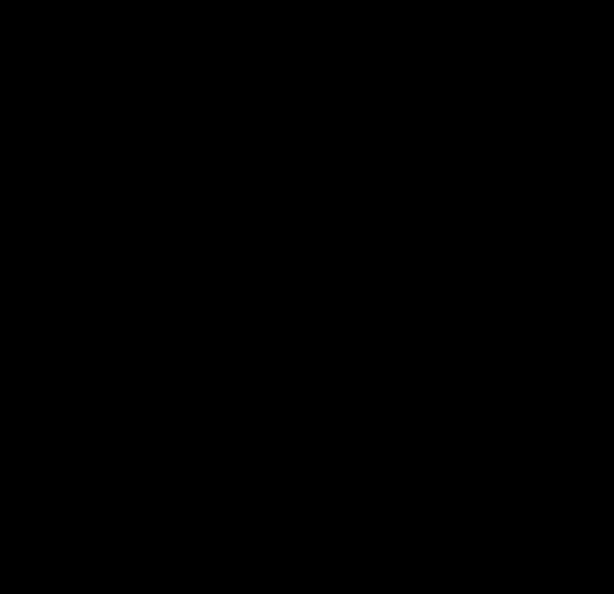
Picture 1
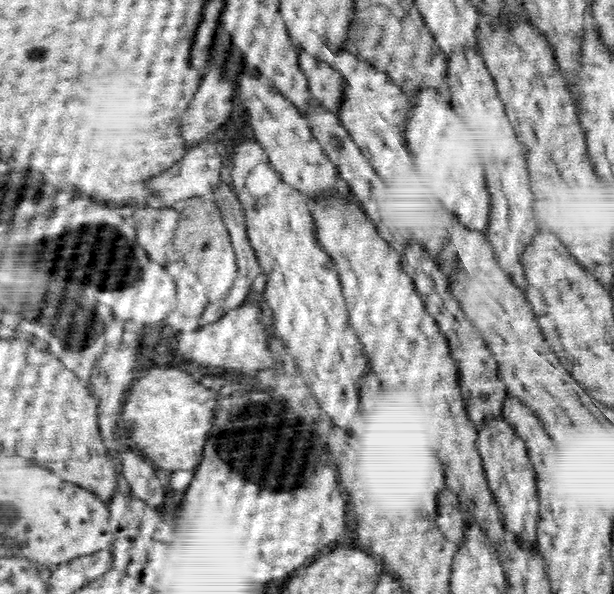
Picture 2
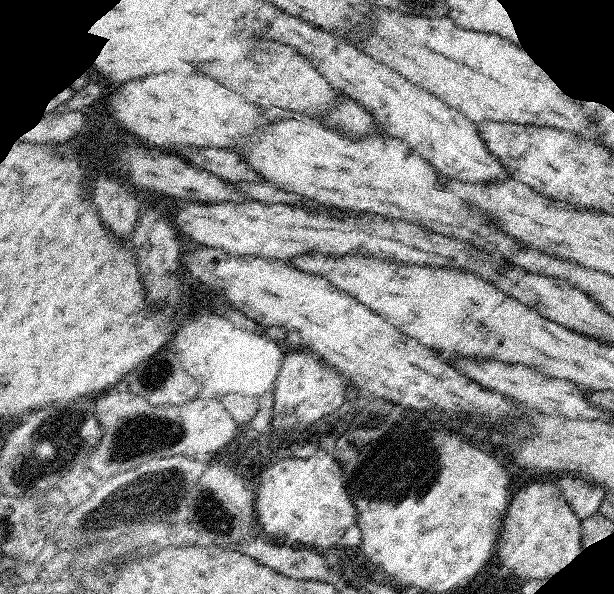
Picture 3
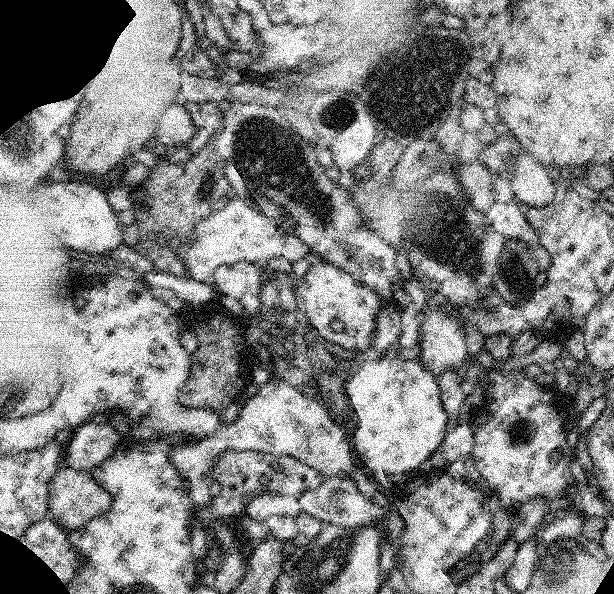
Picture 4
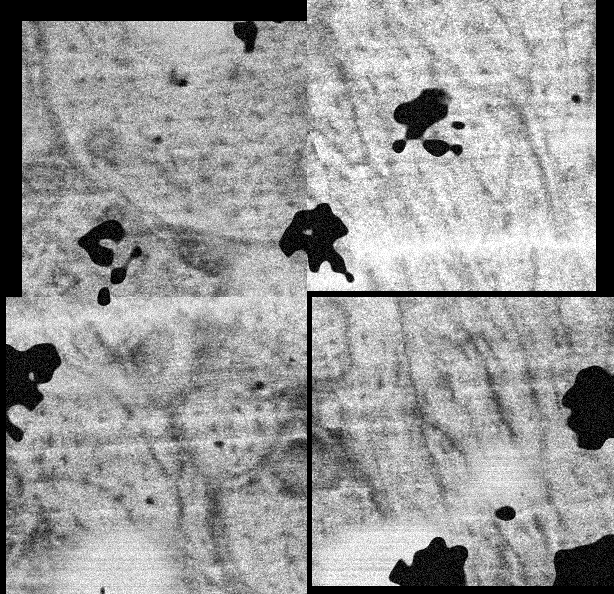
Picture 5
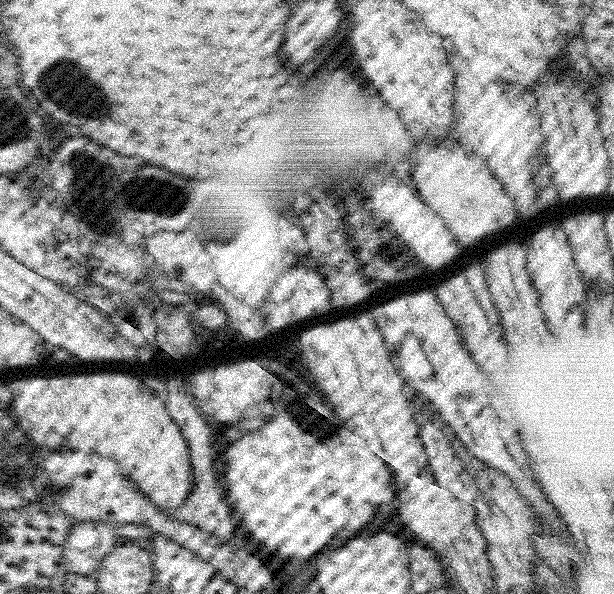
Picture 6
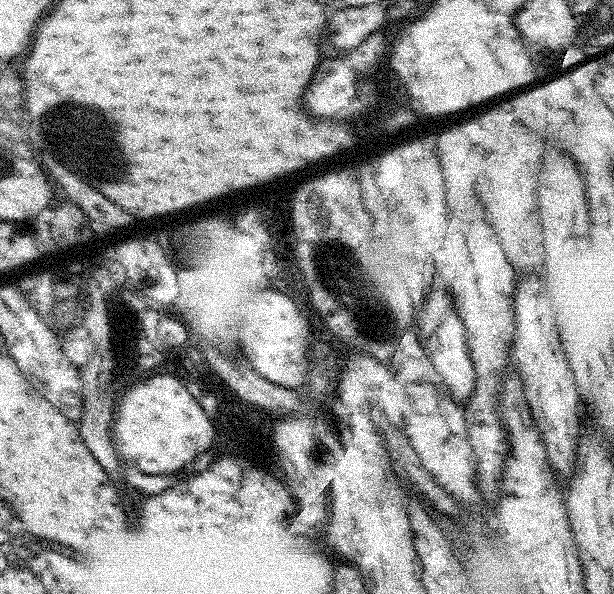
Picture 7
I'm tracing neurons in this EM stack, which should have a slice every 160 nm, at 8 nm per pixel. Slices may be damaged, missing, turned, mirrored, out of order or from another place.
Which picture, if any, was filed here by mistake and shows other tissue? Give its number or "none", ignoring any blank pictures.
4

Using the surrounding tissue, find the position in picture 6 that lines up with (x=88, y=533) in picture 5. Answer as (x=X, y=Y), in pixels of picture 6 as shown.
(x=95, y=497)

